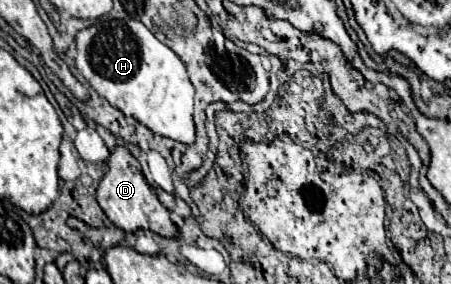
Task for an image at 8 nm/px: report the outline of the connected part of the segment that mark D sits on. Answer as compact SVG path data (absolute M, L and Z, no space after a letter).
M117 146L115 152L111 152L111 160L107 162L107 172L97 188L97 202L101 210L107 214L107 218L121 230L131 230L131 232L151 230L165 238L179 238L179 228L171 222L169 210L157 200L155 190L147 184L141 164L123 146Z

